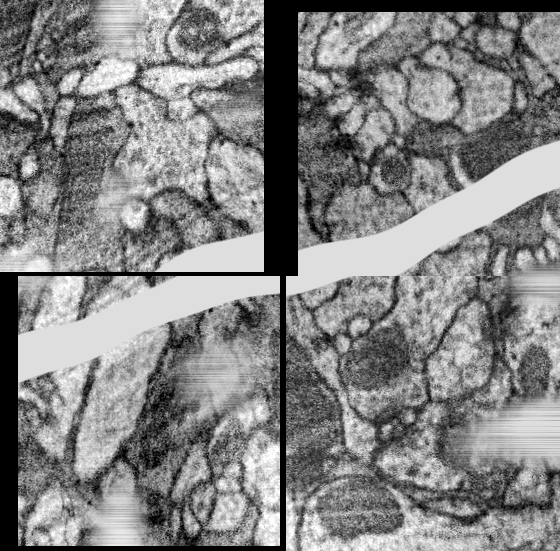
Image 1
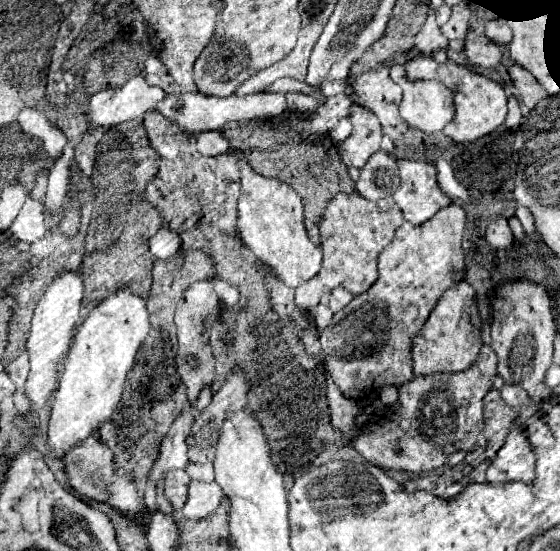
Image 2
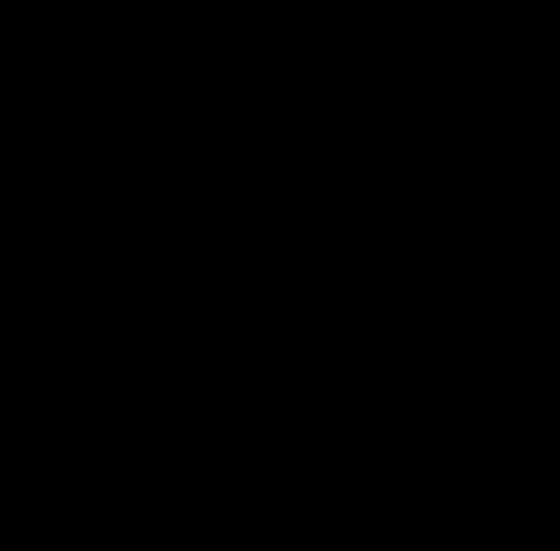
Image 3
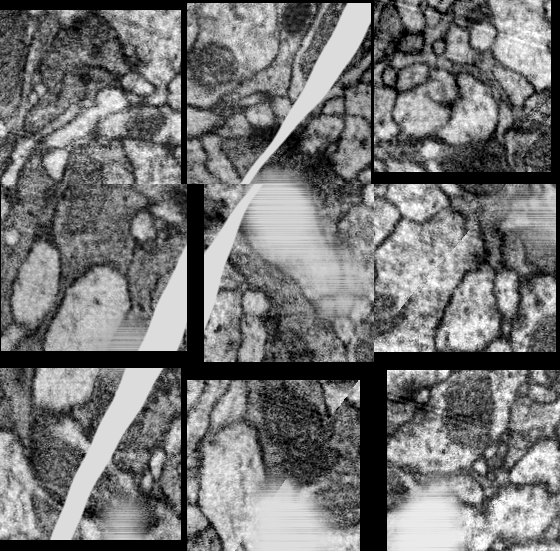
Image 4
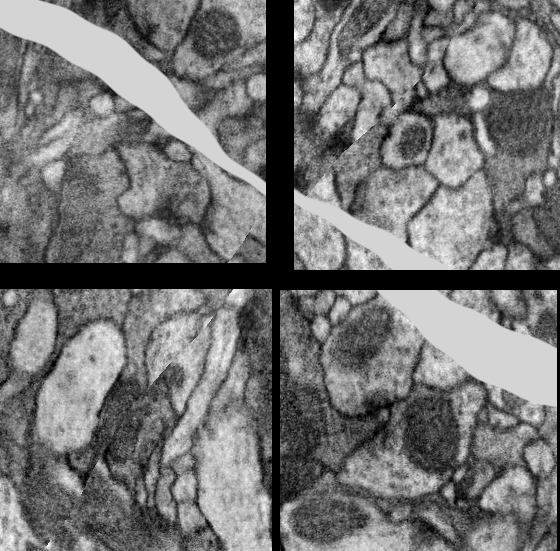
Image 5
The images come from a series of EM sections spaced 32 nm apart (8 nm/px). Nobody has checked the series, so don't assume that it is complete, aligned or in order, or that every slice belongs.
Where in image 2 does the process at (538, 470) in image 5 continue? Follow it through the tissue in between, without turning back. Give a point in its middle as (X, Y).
(541, 436)

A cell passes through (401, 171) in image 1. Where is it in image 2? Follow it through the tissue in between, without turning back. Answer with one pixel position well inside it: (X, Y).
(380, 179)

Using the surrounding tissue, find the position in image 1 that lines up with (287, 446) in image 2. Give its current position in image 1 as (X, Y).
(300, 461)

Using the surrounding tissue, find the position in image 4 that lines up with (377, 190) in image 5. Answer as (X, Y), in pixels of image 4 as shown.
(360, 227)

